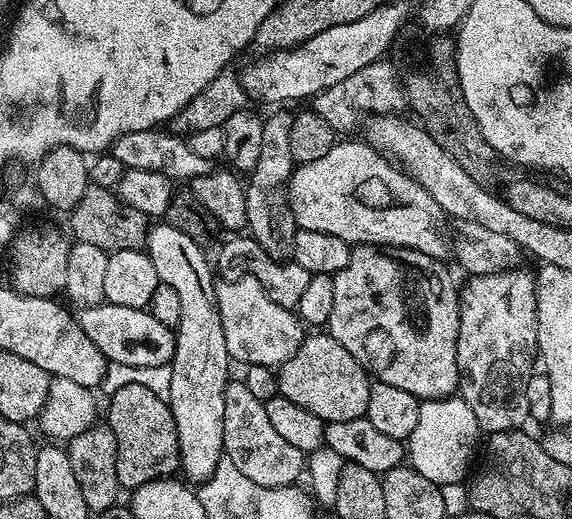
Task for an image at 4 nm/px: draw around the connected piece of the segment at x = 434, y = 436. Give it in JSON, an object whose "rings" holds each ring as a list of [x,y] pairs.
{"rings":[[[460,396],[421,403],[419,421],[406,444],[409,465],[441,488],[460,481],[466,474],[482,435],[478,419]]]}

